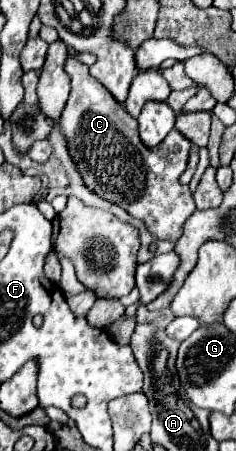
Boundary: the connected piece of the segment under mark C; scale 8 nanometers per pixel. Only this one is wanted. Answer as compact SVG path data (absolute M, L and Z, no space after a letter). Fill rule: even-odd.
M67 57L65 71L71 79L71 95L59 125L71 145L71 155L85 185L107 201L119 203L129 215L145 221L149 233L157 239L177 241L187 217L197 209L189 185L179 183L187 167L191 143L173 129L163 143L147 149L137 135L137 121L89 75L87 65L75 57ZM117 179L121 183L117 183Z

